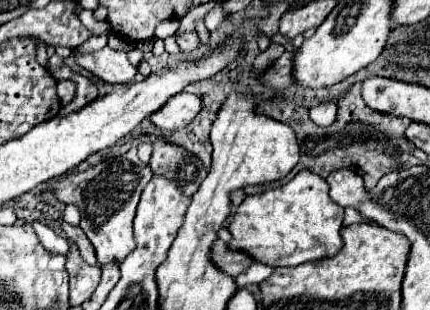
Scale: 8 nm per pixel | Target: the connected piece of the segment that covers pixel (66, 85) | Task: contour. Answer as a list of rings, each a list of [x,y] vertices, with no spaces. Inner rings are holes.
[[[58,81],[58,97],[62,105],[68,105],[74,99],[76,85],[72,81]]]

